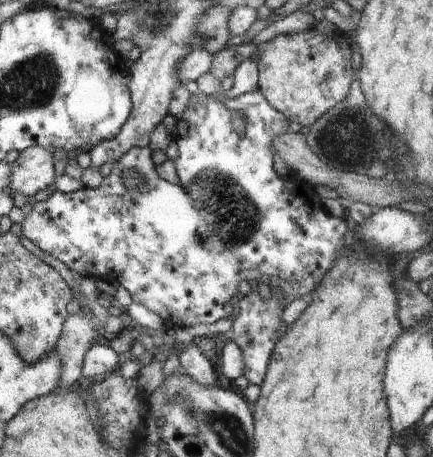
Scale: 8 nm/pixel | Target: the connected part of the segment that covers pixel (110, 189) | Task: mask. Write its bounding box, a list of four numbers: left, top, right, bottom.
[20,89,349,326]

